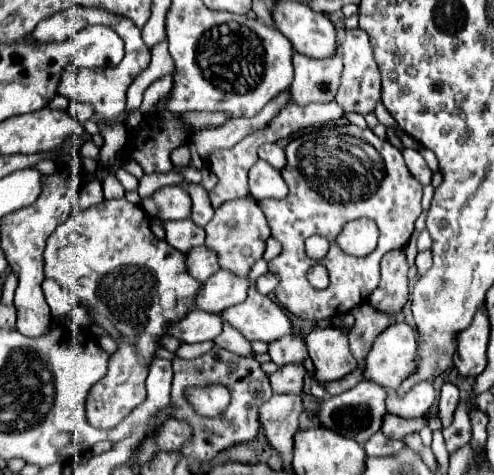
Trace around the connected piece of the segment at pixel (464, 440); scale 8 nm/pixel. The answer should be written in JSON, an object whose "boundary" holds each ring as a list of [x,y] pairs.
{"boundary":[[[472,402],[460,404],[454,412],[454,420],[452,420],[450,428],[444,430],[444,442],[446,442],[446,448],[450,454],[454,450],[458,450],[460,446],[468,444],[472,438],[472,428],[470,428],[470,418],[468,418],[470,408],[472,408]]]}

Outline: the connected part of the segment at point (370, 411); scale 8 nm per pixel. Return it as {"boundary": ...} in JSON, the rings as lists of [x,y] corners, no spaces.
{"boundary":[[[362,380],[352,390],[326,400],[318,412],[318,420],[326,428],[346,438],[352,438],[358,444],[366,444],[366,440],[372,438],[372,434],[376,434],[382,428],[382,416],[386,414],[386,396],[388,392],[380,384],[374,384],[372,380]]]}

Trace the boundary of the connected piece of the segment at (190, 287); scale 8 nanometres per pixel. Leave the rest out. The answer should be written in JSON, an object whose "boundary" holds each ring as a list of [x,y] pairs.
{"boundary":[[[126,198],[104,200],[102,204],[94,204],[86,210],[74,210],[72,216],[50,234],[44,250],[44,276],[70,290],[88,310],[88,316],[94,318],[94,324],[108,330],[118,344],[118,350],[110,354],[106,376],[90,388],[86,399],[86,416],[95,428],[116,426],[142,403],[146,396],[144,380],[152,360],[156,358],[156,350],[162,348],[160,338],[168,336],[168,326],[172,322],[182,320],[194,310],[194,296],[202,292],[202,282],[194,280],[190,272],[186,272],[186,260],[182,260],[182,256],[186,254],[170,248],[166,240],[154,238],[148,214]]]}

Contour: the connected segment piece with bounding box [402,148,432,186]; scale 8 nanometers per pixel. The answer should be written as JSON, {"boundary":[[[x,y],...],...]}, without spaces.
{"boundary":[[[404,148],[404,160],[406,160],[406,166],[408,170],[412,172],[412,176],[420,182],[420,184],[431,184],[432,170],[426,166],[424,158],[416,152],[416,150],[410,150],[410,148]]]}

